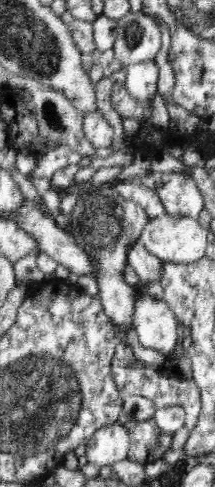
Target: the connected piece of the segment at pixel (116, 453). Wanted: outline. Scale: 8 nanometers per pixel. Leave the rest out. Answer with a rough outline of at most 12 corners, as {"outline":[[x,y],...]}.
{"outline":[[113,423],[95,431],[86,447],[100,468],[128,459],[130,436]]}

